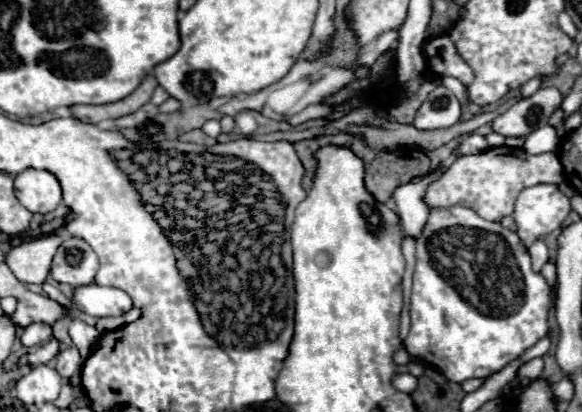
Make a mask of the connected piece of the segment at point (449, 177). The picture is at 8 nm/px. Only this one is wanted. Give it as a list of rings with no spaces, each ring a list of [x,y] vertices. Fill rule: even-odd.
[[[496,147],[478,155],[466,155],[454,161],[454,165],[434,181],[426,191],[428,207],[452,207],[464,205],[476,211],[486,221],[500,221],[512,215],[514,203],[522,189],[540,183],[562,183],[566,181],[564,169],[554,153],[526,155],[524,149],[516,147]]]

